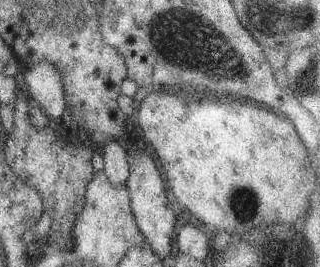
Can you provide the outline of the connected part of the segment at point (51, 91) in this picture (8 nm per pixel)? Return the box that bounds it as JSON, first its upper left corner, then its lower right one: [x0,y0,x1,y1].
[17,62,67,123]

